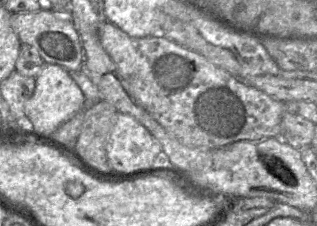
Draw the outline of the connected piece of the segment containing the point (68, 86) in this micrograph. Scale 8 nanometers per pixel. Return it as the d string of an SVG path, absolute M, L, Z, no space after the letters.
M44 64L35 78L35 90L25 104L25 116L31 123L31 129L37 133L52 135L58 127L84 108L84 95L72 79L68 70L55 64Z

